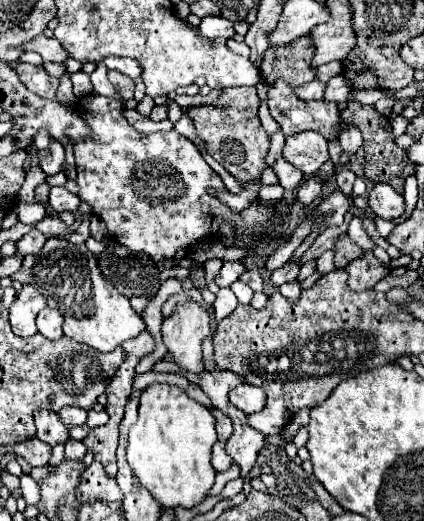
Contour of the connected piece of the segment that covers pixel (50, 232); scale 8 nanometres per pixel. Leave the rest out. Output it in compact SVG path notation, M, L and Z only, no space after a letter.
M46 216L36 224L36 230L40 230L44 236L56 236L56 238L66 238L70 232L74 232L74 226L66 226L60 218Z

